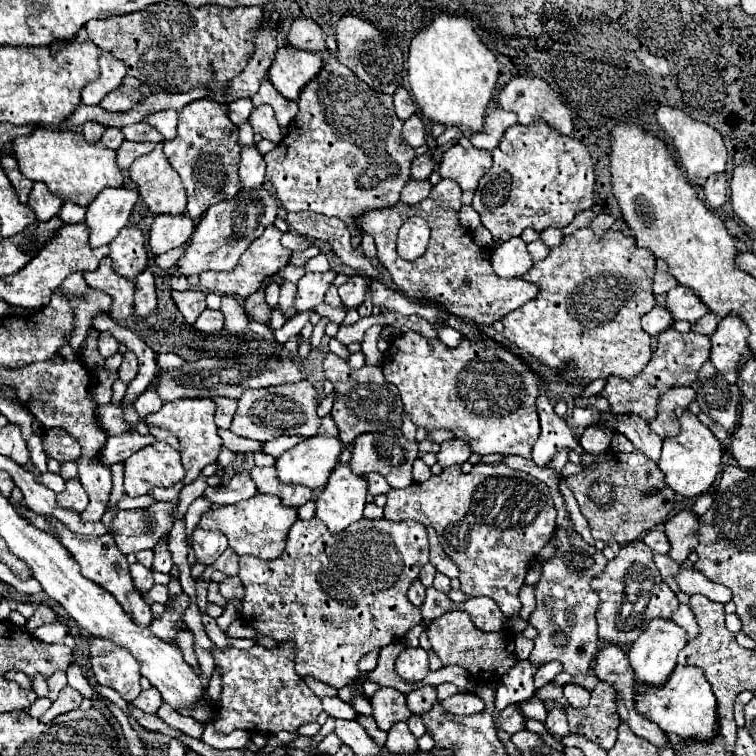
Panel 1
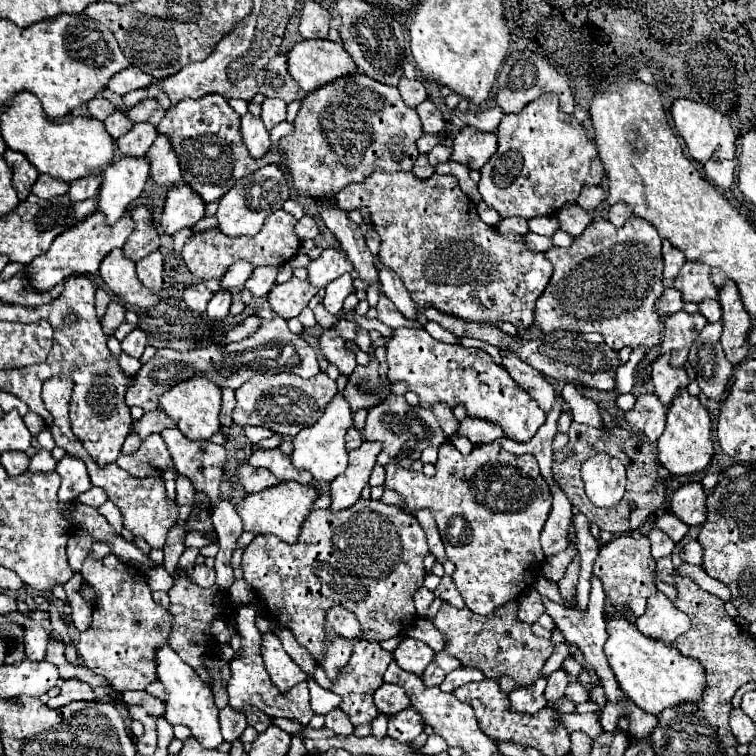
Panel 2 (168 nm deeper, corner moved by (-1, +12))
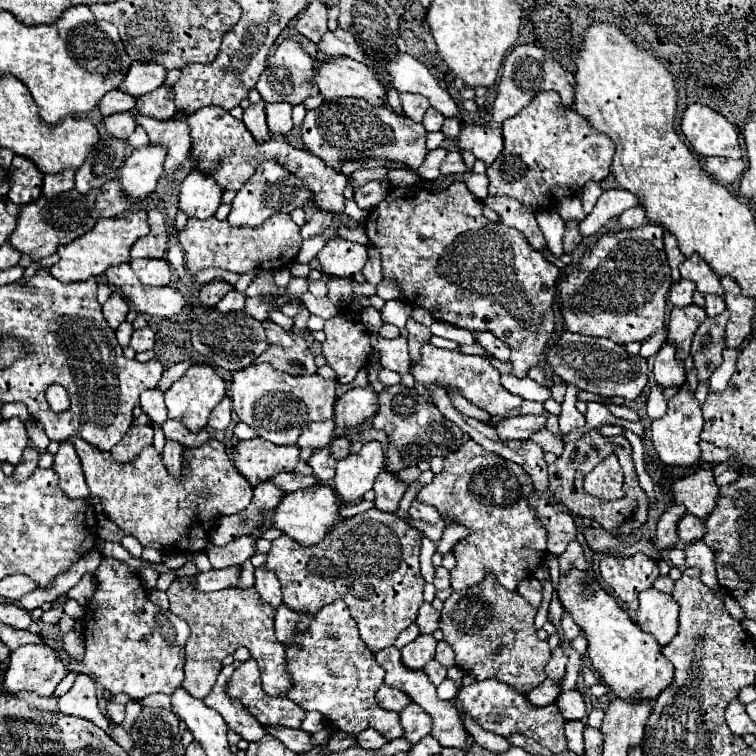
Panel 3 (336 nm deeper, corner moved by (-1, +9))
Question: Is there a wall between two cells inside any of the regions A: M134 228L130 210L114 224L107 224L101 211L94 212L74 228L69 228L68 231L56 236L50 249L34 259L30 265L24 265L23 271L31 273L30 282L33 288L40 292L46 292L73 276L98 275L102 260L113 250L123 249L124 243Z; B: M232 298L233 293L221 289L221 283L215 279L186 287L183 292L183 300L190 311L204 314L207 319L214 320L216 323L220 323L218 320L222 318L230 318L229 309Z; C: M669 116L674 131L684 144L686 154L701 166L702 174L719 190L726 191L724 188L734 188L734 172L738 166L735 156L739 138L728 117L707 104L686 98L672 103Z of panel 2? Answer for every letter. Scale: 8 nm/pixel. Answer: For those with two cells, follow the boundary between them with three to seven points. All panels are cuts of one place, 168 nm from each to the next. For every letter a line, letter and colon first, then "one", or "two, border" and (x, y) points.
A: one
B: two, border (220, 288), (206, 304), (204, 313)
C: two, border (734, 159), (711, 158), (701, 166)

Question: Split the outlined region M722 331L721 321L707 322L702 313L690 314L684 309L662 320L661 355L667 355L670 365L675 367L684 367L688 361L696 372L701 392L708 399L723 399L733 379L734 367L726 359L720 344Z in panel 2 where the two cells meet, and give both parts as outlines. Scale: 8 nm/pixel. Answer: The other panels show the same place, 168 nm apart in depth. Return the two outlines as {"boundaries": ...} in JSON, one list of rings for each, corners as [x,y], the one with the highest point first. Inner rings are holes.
{"boundaries":[[[[683,309],[670,314],[662,320],[661,355],[669,357],[670,365],[684,367],[692,343],[706,324],[702,313],[690,314]]],[[[707,322],[692,343],[687,361],[696,372],[701,392],[708,399],[723,399],[733,379],[734,367],[720,344],[723,323]]]]}

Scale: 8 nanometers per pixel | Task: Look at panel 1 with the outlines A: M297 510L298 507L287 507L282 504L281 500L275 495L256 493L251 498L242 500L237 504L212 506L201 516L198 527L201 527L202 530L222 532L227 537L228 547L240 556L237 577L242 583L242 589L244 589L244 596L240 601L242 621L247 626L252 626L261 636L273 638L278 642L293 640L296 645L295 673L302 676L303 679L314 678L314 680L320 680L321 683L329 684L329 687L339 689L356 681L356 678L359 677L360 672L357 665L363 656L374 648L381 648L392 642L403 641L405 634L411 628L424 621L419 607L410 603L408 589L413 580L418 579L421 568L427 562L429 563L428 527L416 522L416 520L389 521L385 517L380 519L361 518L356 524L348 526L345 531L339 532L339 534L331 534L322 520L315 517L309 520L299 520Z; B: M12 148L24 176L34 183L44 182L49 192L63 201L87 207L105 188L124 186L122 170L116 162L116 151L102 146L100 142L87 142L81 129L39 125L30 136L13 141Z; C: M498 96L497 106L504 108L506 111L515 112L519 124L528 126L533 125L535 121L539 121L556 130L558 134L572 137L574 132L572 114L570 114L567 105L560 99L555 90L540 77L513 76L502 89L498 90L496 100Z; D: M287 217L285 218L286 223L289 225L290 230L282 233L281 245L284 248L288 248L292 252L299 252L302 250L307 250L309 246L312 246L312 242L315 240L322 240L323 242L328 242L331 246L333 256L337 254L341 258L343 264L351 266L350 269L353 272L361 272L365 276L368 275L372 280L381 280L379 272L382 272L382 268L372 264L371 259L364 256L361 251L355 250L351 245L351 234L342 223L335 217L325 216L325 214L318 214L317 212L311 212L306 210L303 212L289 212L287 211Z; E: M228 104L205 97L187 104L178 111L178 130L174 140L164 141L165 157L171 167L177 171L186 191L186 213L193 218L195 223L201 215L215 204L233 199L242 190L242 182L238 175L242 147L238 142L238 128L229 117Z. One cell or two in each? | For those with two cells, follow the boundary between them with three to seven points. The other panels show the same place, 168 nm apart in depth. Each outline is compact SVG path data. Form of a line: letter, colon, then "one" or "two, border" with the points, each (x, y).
A: two, border (298, 519), (288, 529), (285, 545), (277, 556), (272, 559), (249, 554), (240, 556)
B: one
C: one
D: two, border (290, 230), (296, 231), (312, 241)
E: one

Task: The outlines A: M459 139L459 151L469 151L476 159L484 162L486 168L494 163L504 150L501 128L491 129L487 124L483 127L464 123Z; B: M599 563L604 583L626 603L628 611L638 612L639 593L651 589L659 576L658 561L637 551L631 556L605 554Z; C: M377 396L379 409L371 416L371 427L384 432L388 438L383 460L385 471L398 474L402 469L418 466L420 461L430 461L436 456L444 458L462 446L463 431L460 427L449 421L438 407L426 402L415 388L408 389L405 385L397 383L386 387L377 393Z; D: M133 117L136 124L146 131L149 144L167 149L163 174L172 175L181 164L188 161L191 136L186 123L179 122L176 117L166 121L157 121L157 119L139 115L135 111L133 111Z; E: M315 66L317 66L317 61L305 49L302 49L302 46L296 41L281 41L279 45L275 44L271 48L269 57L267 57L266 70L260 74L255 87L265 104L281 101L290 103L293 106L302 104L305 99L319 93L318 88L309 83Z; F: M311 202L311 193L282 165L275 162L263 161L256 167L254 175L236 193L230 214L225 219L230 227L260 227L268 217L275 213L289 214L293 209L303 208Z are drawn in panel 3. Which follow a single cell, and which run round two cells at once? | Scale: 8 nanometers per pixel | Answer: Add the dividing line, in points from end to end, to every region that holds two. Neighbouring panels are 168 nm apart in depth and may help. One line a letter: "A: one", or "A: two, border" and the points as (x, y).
A: one
B: one
C: one
D: one
E: one
F: one

